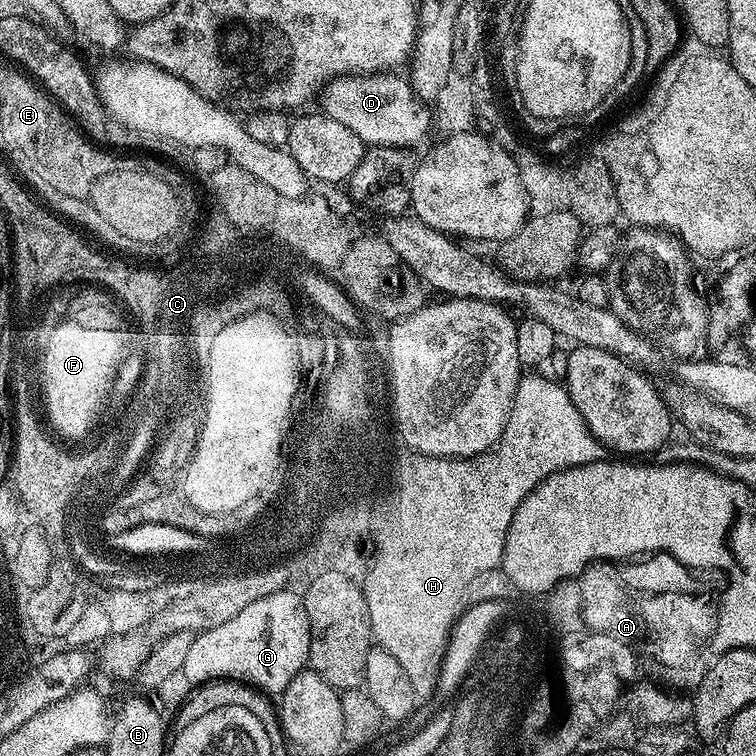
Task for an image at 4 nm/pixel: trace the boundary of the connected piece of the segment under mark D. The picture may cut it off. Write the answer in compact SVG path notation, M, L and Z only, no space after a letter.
M394 72L351 73L328 80L320 94L324 114L354 130L365 146L407 148L428 132L431 115L413 93L411 83Z

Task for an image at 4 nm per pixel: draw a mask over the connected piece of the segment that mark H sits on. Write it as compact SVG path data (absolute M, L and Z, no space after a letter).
M536 374L520 377L500 443L478 456L467 457L470 468L464 468L464 476L440 476L440 472L444 472L444 464L430 462L408 464L408 468L404 468L400 532L384 544L384 552L380 554L369 580L368 597L373 604L374 621L379 622L372 632L386 636L389 651L396 655L404 670L408 671L408 676L412 677L417 701L431 701L432 692L439 682L444 633L448 630L448 620L452 620L452 608L456 608L456 592L460 592L460 588L464 588L464 584L468 584L476 573L496 565L498 558L502 558L502 545L514 518L514 510L518 510L520 503L550 474L605 459L604 445L593 438L582 414L578 414L567 387L563 383L555 384L544 376L532 375Z

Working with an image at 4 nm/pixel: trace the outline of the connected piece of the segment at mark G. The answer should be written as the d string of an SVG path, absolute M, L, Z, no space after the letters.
M274 594L272 600L250 602L228 622L201 631L186 651L183 672L192 686L207 680L243 680L265 694L279 694L301 671L298 658L305 650L306 621L300 603L287 594Z

